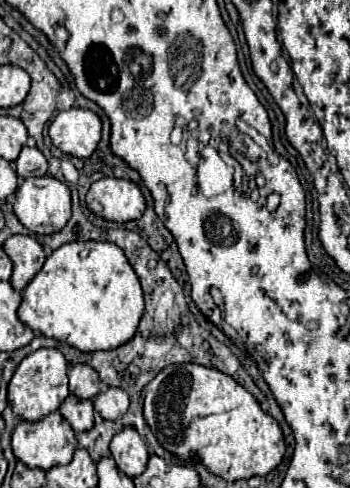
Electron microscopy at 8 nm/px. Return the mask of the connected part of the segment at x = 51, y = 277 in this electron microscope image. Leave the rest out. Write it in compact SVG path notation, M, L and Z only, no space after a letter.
M88 241L58 247L22 293L20 321L32 331L64 341L78 351L108 351L128 343L144 313L138 275L114 243Z

